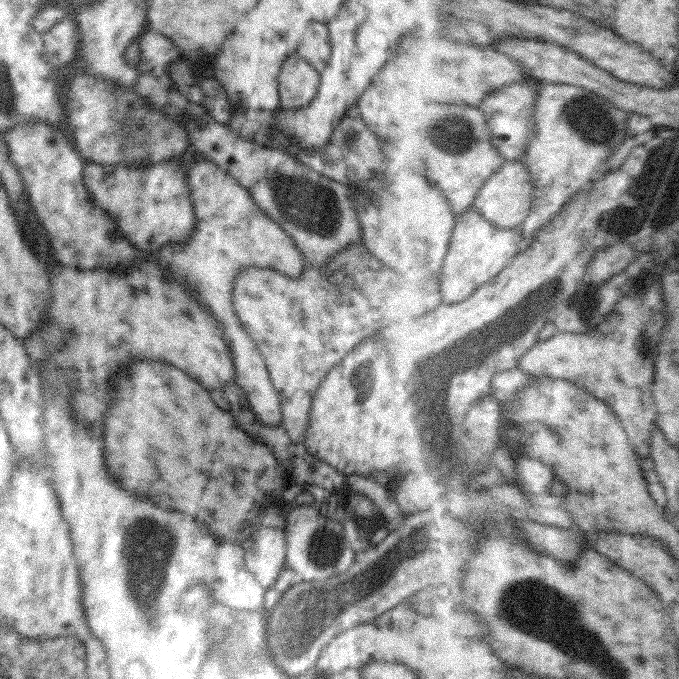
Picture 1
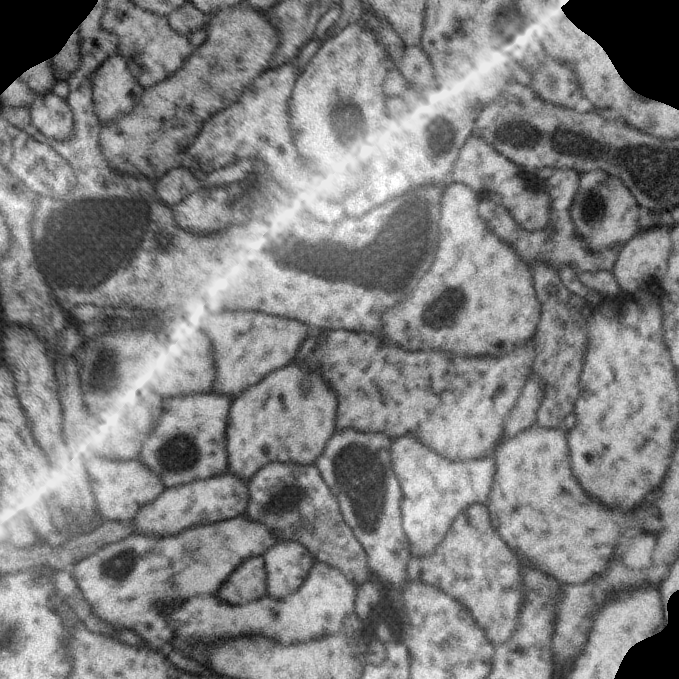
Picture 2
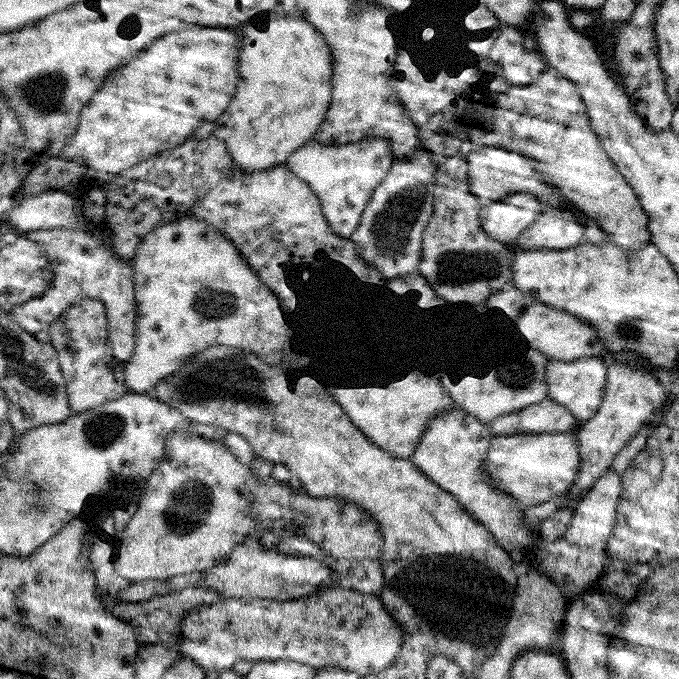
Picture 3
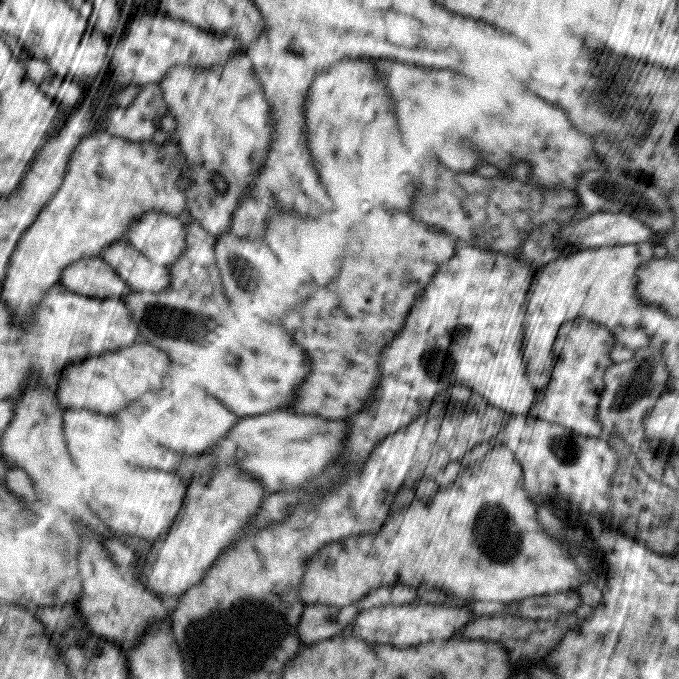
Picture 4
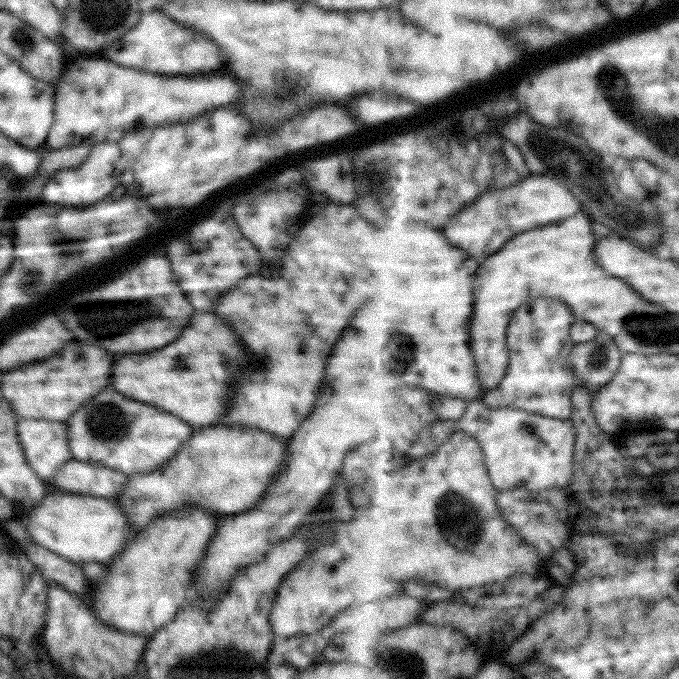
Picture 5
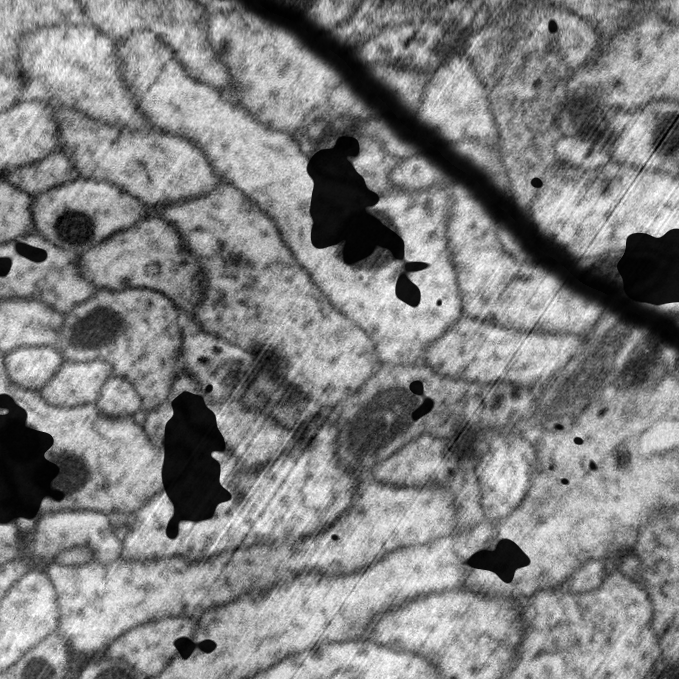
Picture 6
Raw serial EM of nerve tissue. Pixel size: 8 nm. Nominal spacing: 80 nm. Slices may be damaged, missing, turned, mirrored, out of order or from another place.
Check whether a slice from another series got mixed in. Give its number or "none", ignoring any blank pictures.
none

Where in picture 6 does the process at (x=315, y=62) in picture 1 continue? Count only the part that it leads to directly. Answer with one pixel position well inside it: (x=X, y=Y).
(x=31, y=368)

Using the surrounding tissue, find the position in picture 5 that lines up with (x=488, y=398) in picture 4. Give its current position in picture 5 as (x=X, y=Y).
(x=444, y=386)

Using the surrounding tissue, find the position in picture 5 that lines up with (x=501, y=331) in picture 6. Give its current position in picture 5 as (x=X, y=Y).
(x=504, y=241)

